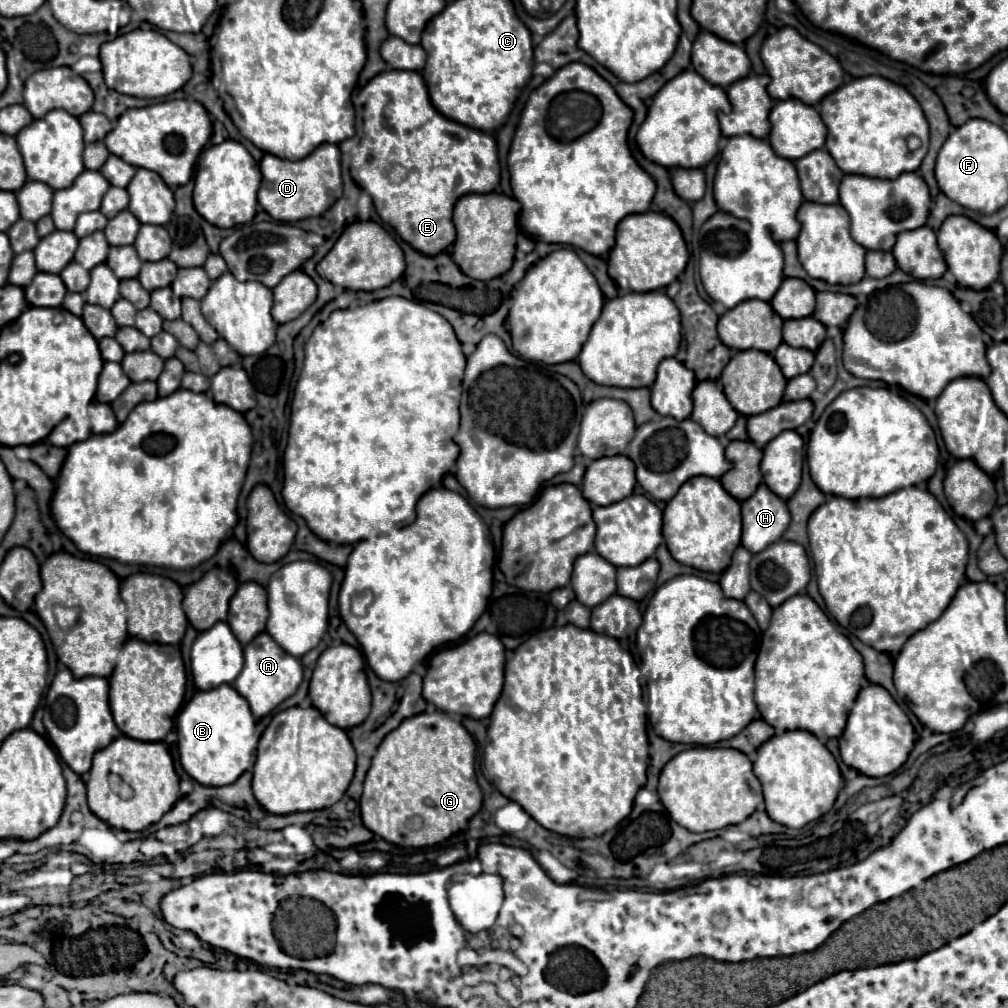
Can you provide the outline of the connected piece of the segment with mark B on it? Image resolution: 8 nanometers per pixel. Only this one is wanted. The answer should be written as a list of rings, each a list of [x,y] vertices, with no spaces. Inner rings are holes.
[[[233,685],[197,691],[177,717],[177,737],[181,765],[201,785],[221,787],[237,781],[249,769],[257,751],[255,717]]]

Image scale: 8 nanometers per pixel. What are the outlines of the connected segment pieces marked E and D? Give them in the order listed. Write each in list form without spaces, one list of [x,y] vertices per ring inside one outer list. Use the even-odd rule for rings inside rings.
[[[381,71],[361,89],[359,99],[363,99],[365,135],[361,137],[351,161],[351,175],[355,183],[371,195],[379,217],[389,223],[413,249],[423,255],[437,255],[445,251],[455,241],[455,227],[451,221],[455,201],[467,193],[491,193],[499,185],[501,169],[497,161],[495,137],[491,133],[477,131],[447,119],[437,109],[433,109],[425,81],[417,71]],[[393,163],[399,163],[409,171],[407,179],[399,185],[393,185],[387,179]]]
[[[321,143],[313,153],[299,161],[265,155],[259,167],[263,175],[263,183],[259,189],[259,205],[277,221],[295,223],[299,219],[319,217],[343,195],[341,155],[337,145]]]

